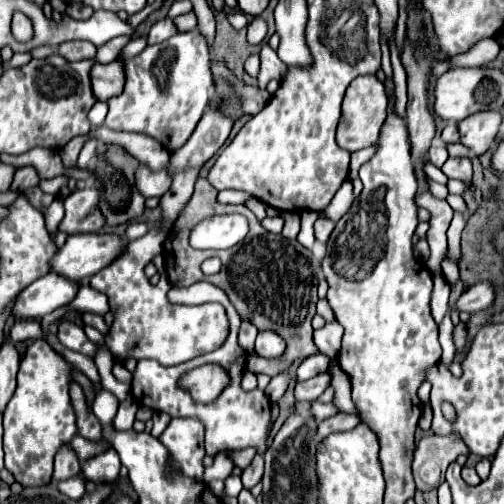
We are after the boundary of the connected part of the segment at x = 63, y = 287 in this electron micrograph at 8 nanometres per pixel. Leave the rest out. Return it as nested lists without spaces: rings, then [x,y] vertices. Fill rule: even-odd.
[[[54,271],[36,279],[16,299],[14,315],[18,319],[40,319],[54,309],[68,305],[78,295],[80,283],[70,281]]]

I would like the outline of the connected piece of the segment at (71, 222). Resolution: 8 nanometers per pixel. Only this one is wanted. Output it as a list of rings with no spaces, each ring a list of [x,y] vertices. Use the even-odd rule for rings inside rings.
[[[98,189],[74,191],[64,201],[66,215],[58,231],[71,235],[76,233],[98,233],[104,227],[104,215],[100,213],[100,193]]]

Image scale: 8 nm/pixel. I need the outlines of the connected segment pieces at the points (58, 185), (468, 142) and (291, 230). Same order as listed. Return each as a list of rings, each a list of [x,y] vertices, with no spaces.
[[[60,175],[60,177],[54,177],[54,179],[40,181],[40,189],[44,193],[50,193],[50,195],[58,195],[66,185],[68,185],[68,175]]]
[[[480,111],[458,123],[460,143],[470,149],[470,155],[480,157],[496,139],[500,127],[500,115],[496,111]]]
[[[286,212],[285,223],[281,232],[284,239],[295,240],[300,231],[301,217],[299,213]]]

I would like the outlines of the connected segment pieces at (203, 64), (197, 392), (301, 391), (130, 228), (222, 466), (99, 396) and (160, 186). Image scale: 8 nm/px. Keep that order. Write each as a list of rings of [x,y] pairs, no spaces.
[[[198,29],[176,33],[158,45],[148,45],[140,55],[126,61],[124,91],[108,99],[108,117],[104,125],[116,131],[146,133],[168,151],[180,149],[208,105],[210,87],[214,85],[210,63],[210,45]]]
[[[204,365],[200,369],[194,369],[194,373],[188,373],[184,377],[184,385],[192,391],[196,401],[208,403],[220,395],[220,391],[228,385],[228,373],[218,365]]]
[[[320,373],[308,381],[302,381],[296,385],[296,399],[298,401],[312,401],[312,399],[318,399],[332,383],[332,375],[330,373]]]
[[[135,220],[128,224],[124,238],[127,241],[133,241],[145,235],[148,230],[149,227],[144,222]]]
[[[216,453],[214,457],[214,465],[206,467],[204,471],[204,481],[212,481],[212,479],[226,479],[230,475],[230,471],[234,469],[232,461],[228,457],[224,457],[224,453]]]
[[[100,387],[100,391],[96,394],[96,399],[94,399],[92,411],[94,413],[116,413],[116,409],[118,409],[118,399],[110,391]]]
[[[140,163],[134,177],[136,177],[136,189],[144,197],[164,195],[170,189],[170,181],[172,181],[172,175],[168,173],[168,165],[164,169],[160,169],[160,171],[152,171],[150,167]]]

